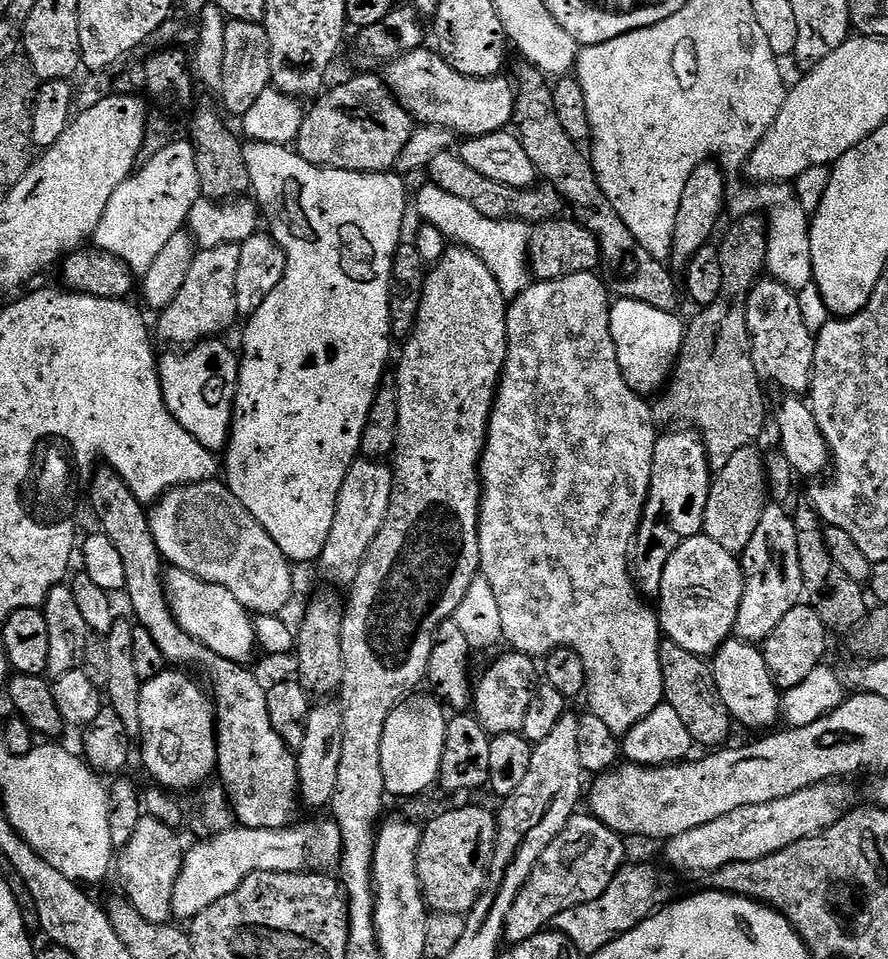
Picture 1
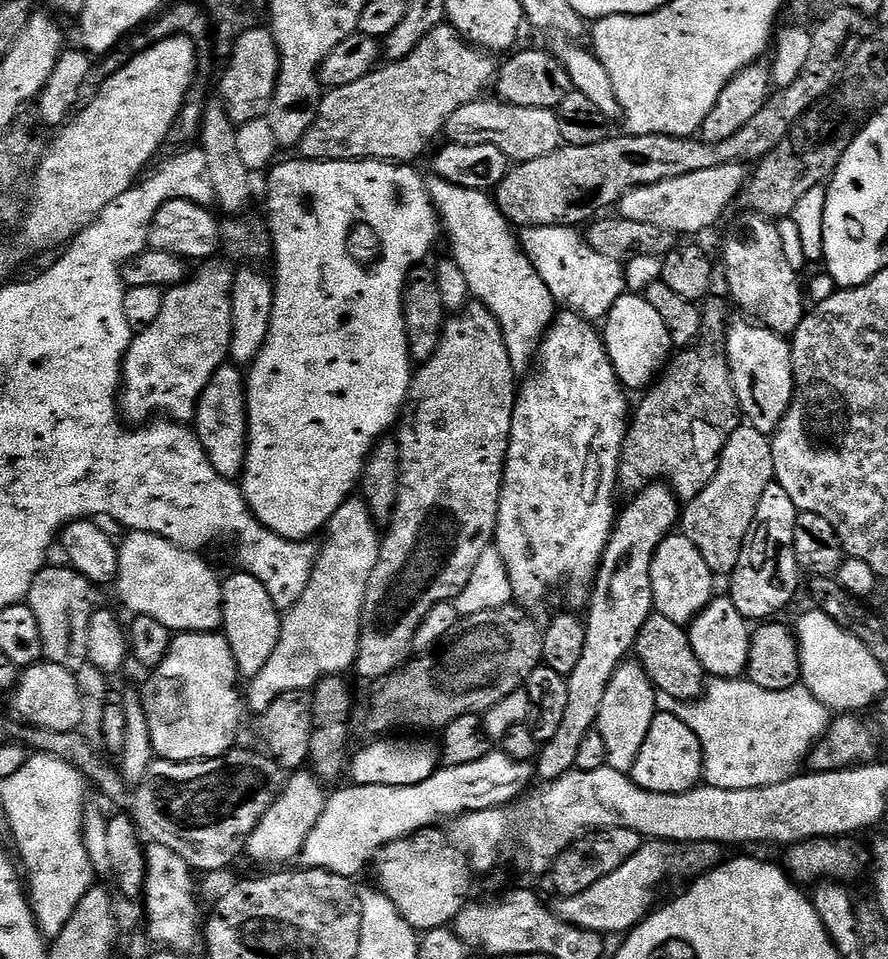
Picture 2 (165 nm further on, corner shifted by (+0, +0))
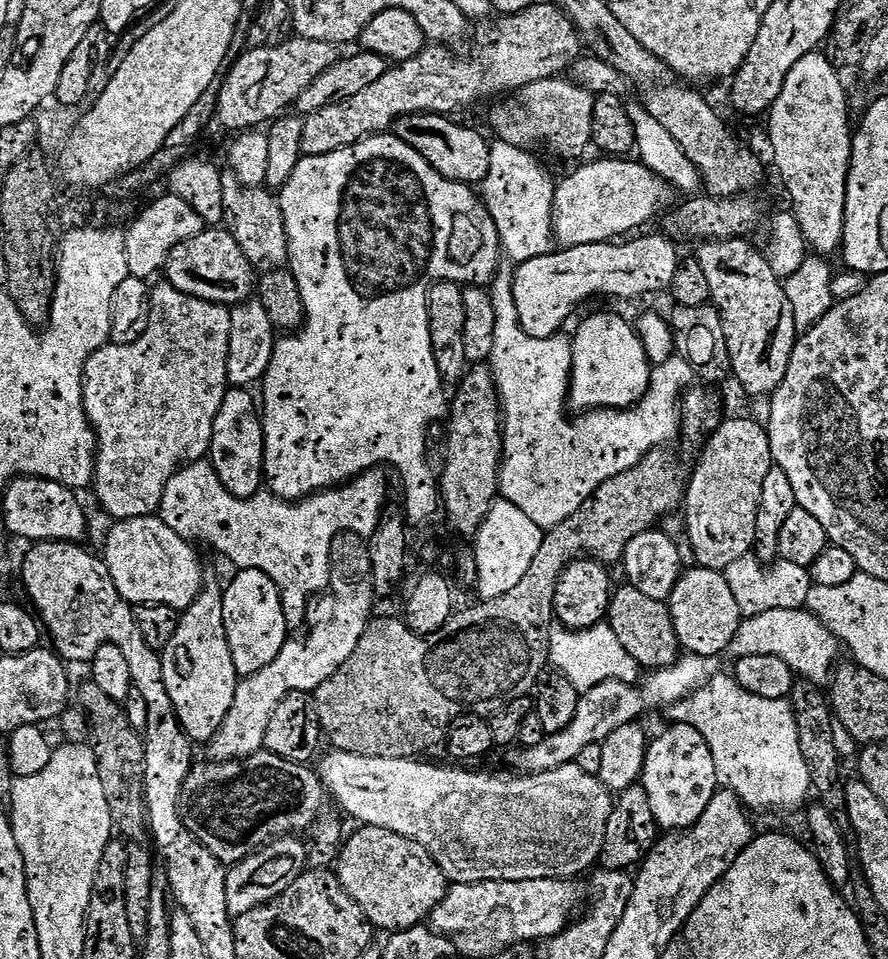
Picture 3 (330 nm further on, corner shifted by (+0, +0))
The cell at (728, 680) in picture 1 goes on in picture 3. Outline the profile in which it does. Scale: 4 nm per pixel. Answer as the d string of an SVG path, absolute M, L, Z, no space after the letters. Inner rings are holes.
M699 566L690 568L681 575L666 601L680 647L694 656L723 657L734 642L742 619L738 598L734 598L734 590L730 590L730 582L724 572Z

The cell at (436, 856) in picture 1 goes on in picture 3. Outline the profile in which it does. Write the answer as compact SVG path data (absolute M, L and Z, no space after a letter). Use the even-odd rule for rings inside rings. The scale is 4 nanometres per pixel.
M357 827L357 832L347 837L344 847L340 849L340 858L334 865L336 876L342 882L346 894L358 902L358 906L366 914L373 929L384 931L384 934L401 932L407 928L419 928L431 917L432 911L448 893L450 881L448 875L434 862L434 858L418 842L406 838L402 834L394 834L394 830L381 828Z

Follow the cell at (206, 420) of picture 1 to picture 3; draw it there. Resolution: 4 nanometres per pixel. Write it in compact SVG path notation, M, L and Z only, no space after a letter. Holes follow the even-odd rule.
M244 386L229 387L222 406L218 409L218 418L214 418L212 451L210 463L222 486L230 490L232 496L240 500L250 498L265 487L264 482L264 422L262 408Z

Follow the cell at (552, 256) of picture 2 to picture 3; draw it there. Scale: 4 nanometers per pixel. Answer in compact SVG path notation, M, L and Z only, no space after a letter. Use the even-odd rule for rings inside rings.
M497 139L490 152L490 174L486 174L482 185L482 199L490 218L494 218L494 226L500 235L500 247L503 255L519 266L531 260L540 262L552 252L554 233L552 231L552 211L556 198L557 181L535 160L533 153L526 148L510 146L506 141Z

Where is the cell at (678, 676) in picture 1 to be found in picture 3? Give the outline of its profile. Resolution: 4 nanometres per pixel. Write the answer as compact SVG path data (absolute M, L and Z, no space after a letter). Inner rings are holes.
M617 587L612 593L606 623L612 627L614 634L618 634L618 642L622 642L626 654L630 654L630 658L634 658L634 662L638 662L641 669L668 668L680 659L682 649L667 603L649 598L637 588L623 587Z

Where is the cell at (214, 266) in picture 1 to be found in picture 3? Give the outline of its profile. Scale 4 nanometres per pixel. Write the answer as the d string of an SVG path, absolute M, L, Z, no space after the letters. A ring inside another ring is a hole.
M161 282L152 288L150 326L138 342L107 343L84 367L84 409L96 430L96 474L94 489L100 504L113 521L156 516L164 497L166 482L180 468L205 459L212 451L214 418L229 390L231 311L190 294L182 294L173 284Z

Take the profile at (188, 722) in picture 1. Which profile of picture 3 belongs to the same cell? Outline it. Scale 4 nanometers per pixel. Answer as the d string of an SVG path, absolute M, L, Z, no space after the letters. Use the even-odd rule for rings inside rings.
M212 578L205 579L204 588L198 598L181 611L174 639L160 657L162 674L166 678L166 694L170 694L170 702L174 702L178 722L193 742L211 742L214 734L218 734L222 722L226 722L226 714L230 714L230 705L234 703L238 675L234 659L231 658L230 642L227 640L226 625L223 622L223 596L224 588L221 582L219 584Z

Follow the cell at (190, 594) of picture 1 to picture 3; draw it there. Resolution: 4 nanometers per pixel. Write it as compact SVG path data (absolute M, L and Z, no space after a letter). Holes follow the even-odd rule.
M143 516L142 518L130 518L118 520L111 525L113 528L108 532L108 541L104 544L102 559L104 565L110 570L110 578L114 586L118 586L118 594L126 598L128 603L157 604L158 606L170 606L171 608L188 608L198 594L204 588L206 573L200 569L200 560L189 541L183 540L170 526L166 526L163 520L156 516Z

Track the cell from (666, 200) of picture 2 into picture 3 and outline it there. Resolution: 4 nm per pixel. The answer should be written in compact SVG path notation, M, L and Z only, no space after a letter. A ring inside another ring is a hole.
M596 159L600 160L582 165L569 180L561 179L556 185L552 231L564 248L607 244L617 238L627 237L640 230L635 228L650 223L668 203L673 203L672 185L661 176L656 176L639 159Z

